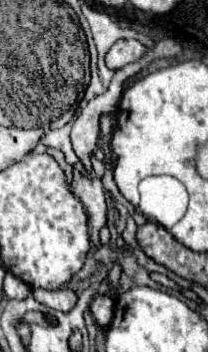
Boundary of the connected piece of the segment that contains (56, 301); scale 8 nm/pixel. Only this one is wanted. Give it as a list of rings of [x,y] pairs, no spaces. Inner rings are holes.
[[[33,289],[33,297],[43,303],[49,309],[57,311],[71,311],[73,305],[77,303],[77,295],[71,289],[57,289],[57,291],[45,291],[45,289]]]

